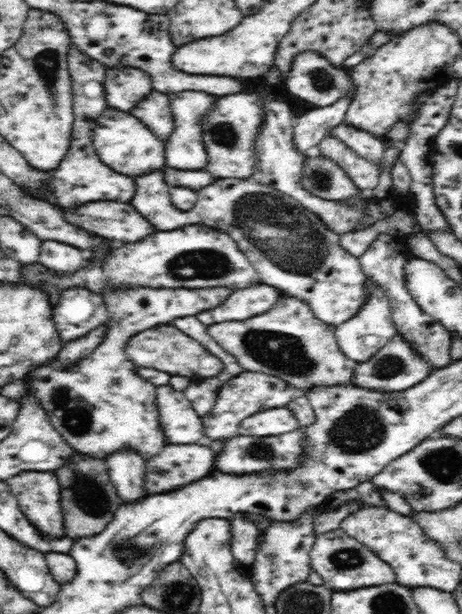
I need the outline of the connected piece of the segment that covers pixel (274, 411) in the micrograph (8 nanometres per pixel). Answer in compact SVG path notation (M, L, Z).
M289 407L263 409L239 424L243 436L279 436L301 428Z

